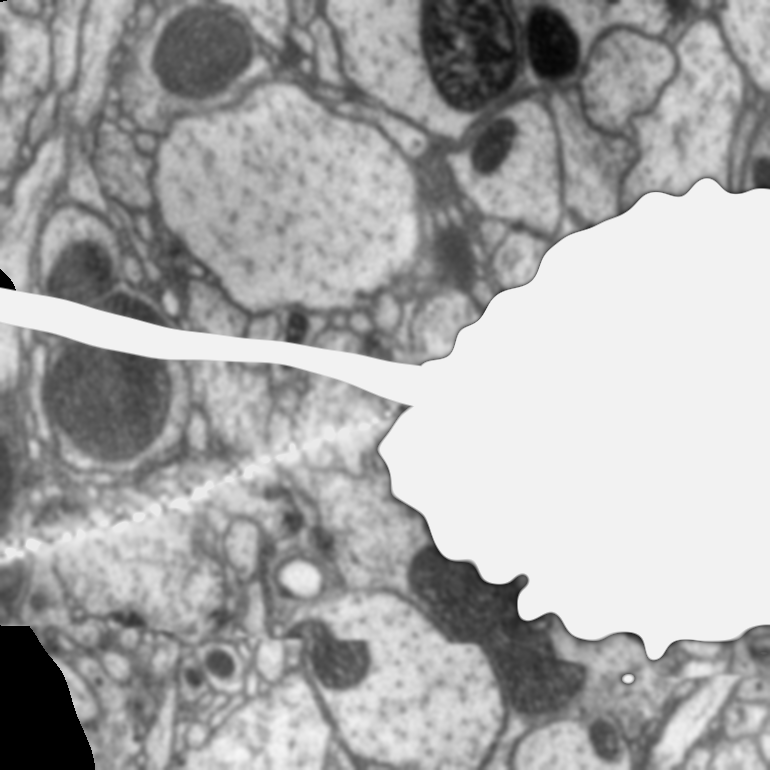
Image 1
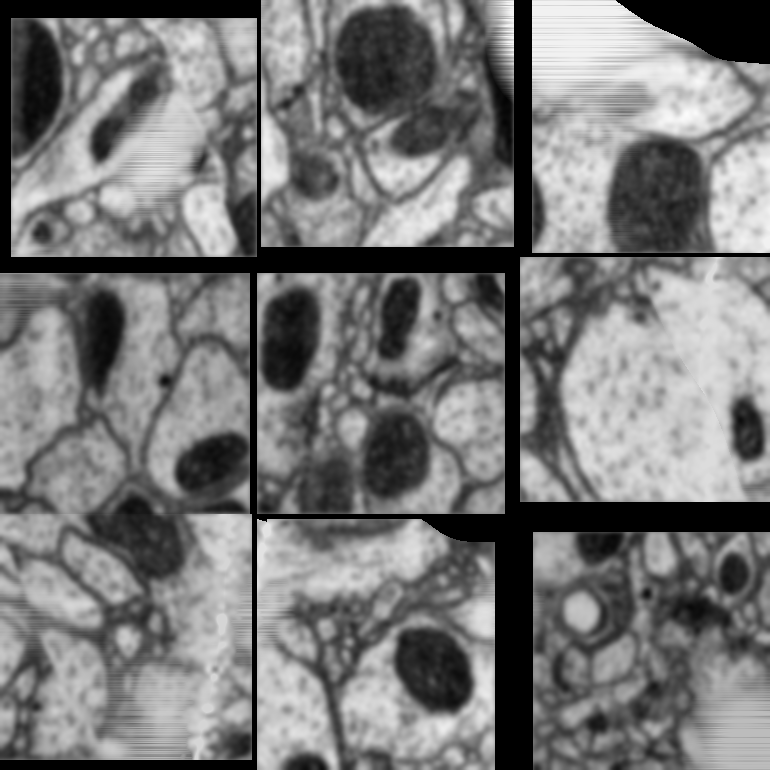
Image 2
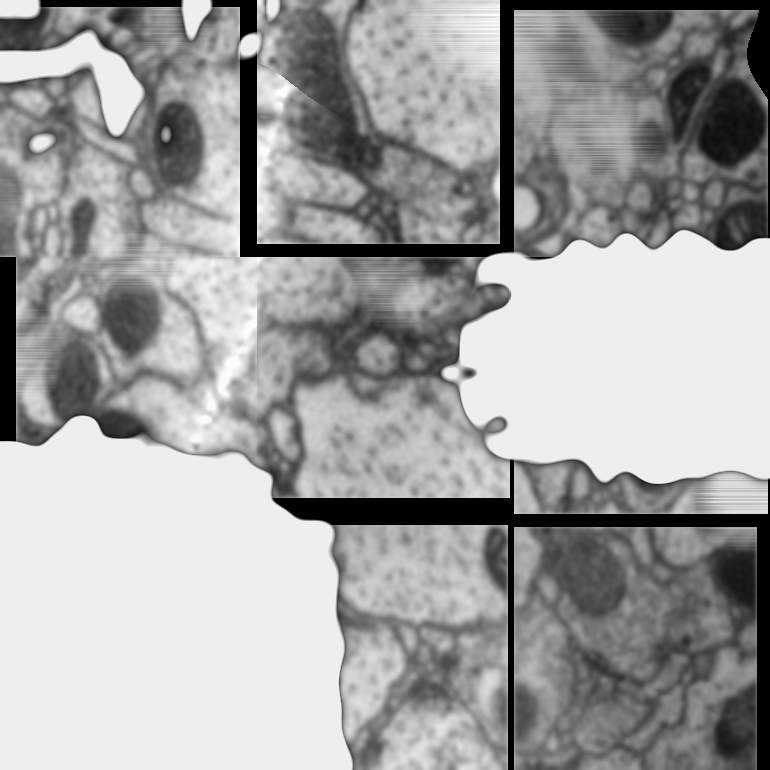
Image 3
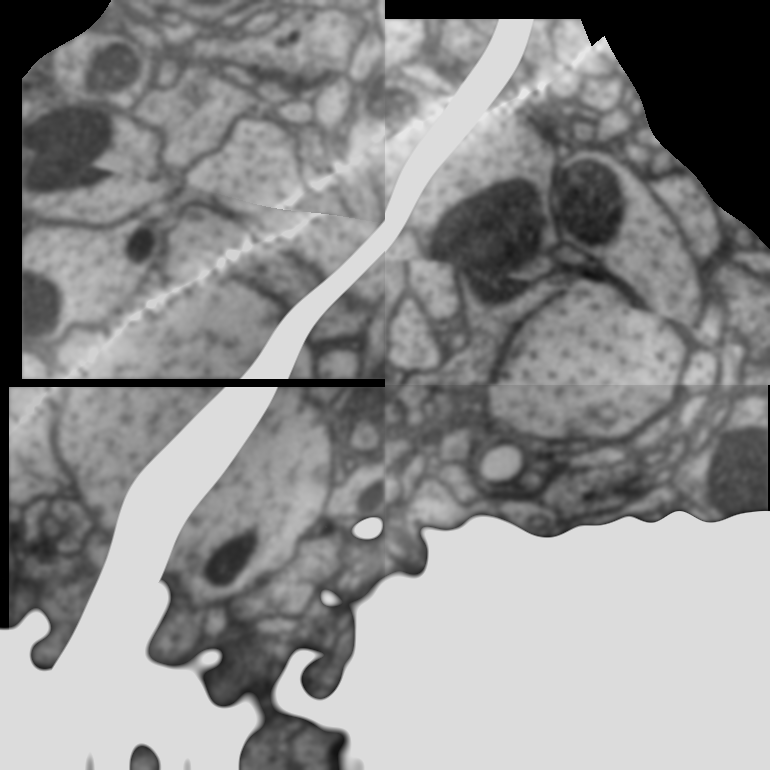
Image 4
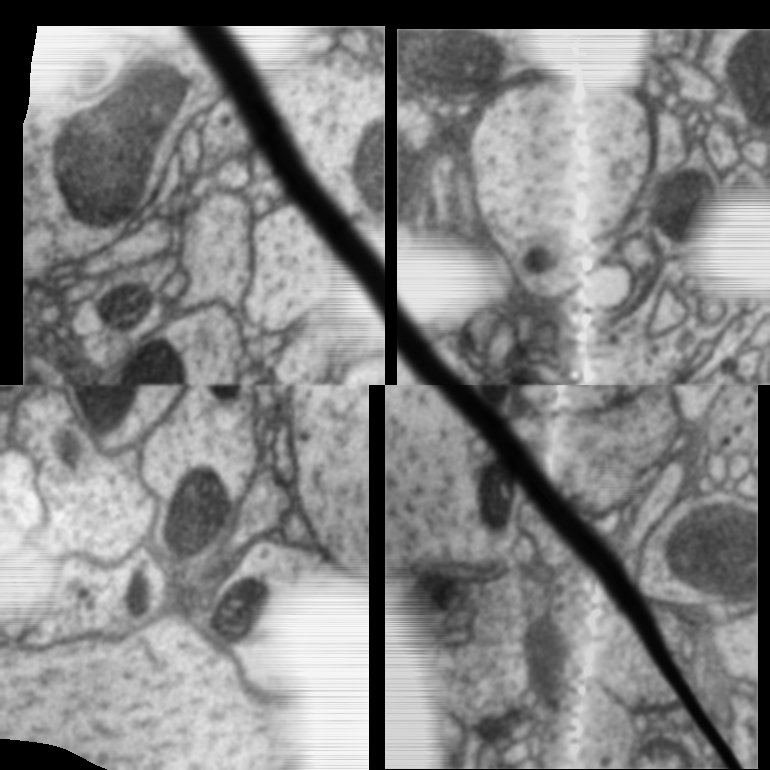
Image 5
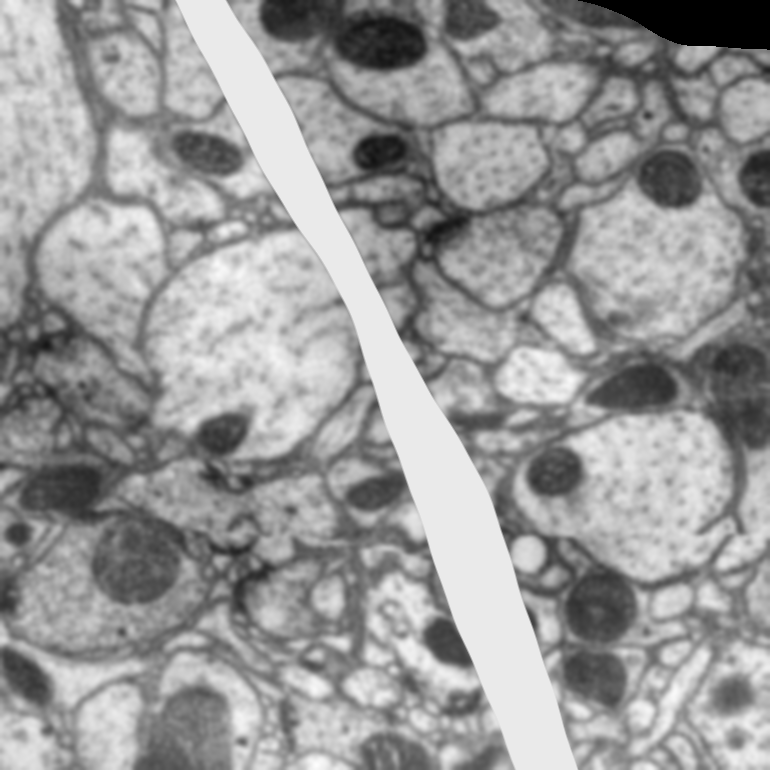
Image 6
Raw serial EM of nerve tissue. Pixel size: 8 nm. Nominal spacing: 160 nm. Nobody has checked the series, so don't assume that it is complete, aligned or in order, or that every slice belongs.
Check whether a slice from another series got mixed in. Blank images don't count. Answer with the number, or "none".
none

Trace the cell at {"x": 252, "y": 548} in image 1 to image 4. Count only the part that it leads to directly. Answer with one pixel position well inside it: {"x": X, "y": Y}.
{"x": 456, "y": 478}

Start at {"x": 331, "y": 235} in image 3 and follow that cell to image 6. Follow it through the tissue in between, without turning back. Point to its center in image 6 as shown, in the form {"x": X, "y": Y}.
{"x": 542, "y": 378}

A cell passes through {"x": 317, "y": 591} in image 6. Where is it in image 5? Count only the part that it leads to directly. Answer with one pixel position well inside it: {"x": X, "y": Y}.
{"x": 589, "y": 396}

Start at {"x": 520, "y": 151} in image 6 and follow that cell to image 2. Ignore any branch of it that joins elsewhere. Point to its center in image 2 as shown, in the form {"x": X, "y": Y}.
{"x": 486, "y": 422}

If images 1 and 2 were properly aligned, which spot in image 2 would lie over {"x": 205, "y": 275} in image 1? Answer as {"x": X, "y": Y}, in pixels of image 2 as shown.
{"x": 281, "y": 107}

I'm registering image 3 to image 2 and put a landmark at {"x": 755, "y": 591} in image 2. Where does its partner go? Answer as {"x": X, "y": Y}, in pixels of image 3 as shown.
{"x": 682, "y": 157}

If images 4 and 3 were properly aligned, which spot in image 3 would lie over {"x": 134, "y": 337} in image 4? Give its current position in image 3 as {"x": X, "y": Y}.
{"x": 299, "y": 475}

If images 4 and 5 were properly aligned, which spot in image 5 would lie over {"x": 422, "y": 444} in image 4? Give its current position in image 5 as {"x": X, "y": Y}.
{"x": 537, "y": 375}

